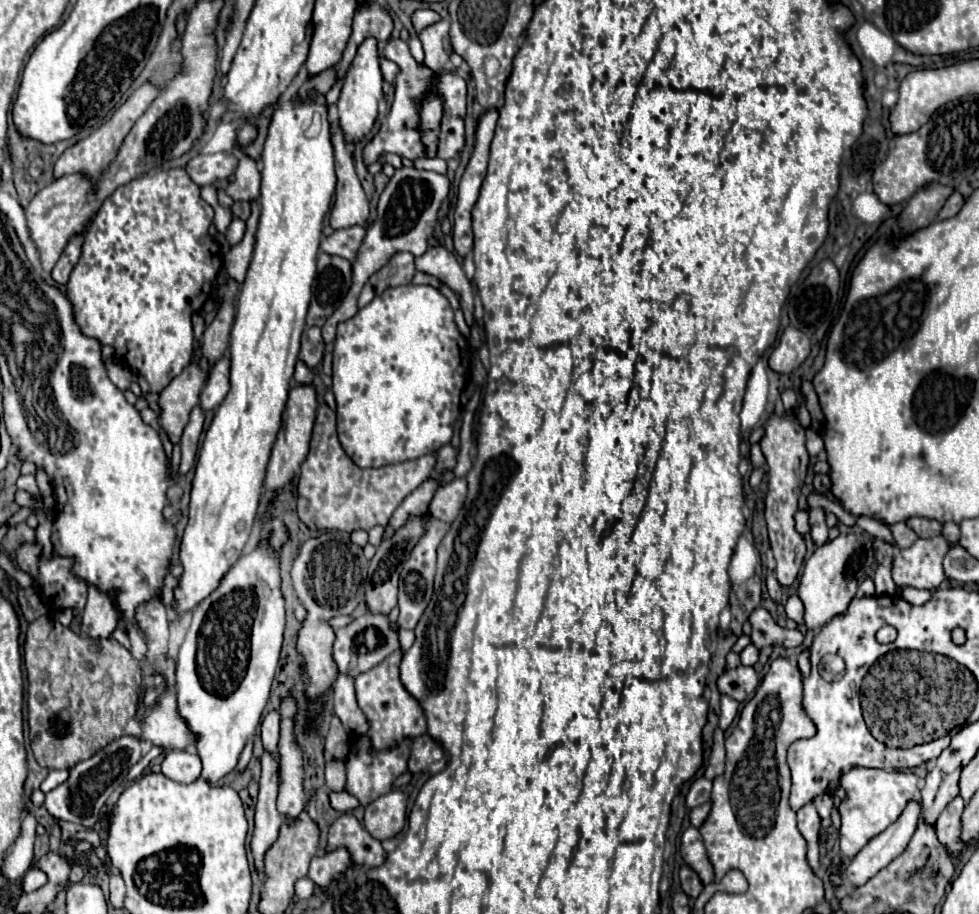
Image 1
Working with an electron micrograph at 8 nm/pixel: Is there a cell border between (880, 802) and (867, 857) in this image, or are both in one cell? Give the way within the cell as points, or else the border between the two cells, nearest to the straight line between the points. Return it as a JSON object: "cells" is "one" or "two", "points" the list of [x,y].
{"cells":"two","points":[[849,860],[853,859],[872,838],[881,834],[890,824],[896,822],[904,811],[906,804],[918,797]]}

